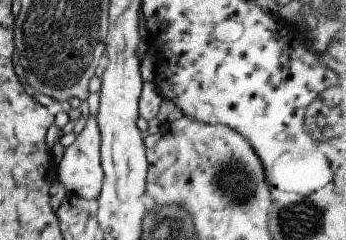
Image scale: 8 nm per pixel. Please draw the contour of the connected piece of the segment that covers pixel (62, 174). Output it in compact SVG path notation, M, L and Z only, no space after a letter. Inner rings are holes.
M89 114L83 130L65 148L56 164L57 180L67 194L83 199L98 198L102 184L100 144L96 119Z

